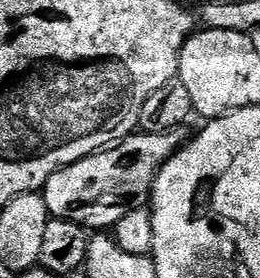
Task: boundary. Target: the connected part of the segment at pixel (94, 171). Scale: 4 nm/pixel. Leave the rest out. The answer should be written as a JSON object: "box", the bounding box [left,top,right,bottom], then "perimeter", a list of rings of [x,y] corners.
{"box":[41,133,183,229],"perimeter":[[[135,133],[122,142],[84,157],[55,173],[41,192],[51,216],[67,219],[87,229],[112,229],[135,207],[147,206],[158,170],[183,146],[181,134],[148,135]]]}

